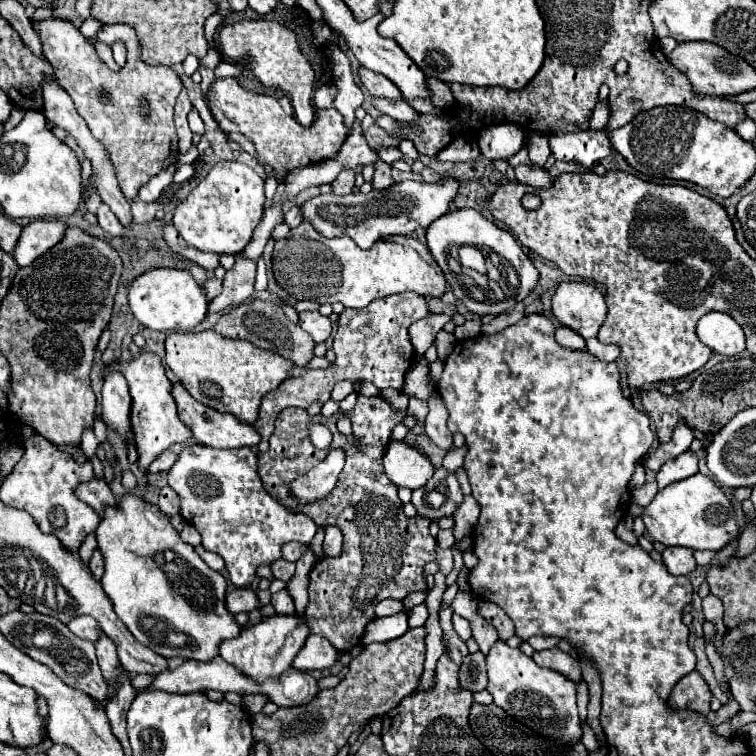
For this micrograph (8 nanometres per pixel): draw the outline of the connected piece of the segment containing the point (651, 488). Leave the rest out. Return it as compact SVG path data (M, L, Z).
M656 481L646 483L641 488L631 491L631 500L640 506L648 506L659 491Z

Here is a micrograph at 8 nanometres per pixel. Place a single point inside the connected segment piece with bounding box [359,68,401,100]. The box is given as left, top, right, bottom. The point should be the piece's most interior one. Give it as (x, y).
(377, 85)

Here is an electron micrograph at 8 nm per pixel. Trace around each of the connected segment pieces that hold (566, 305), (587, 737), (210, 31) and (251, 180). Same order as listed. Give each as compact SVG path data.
M561 282L553 296L553 316L583 338L597 336L607 318L605 296L587 282Z
M585 722L585 724L582 726L583 736L581 741L587 748L588 752L594 752L594 750L599 748L599 744L597 742L596 736L593 736L593 732L591 732L587 726L587 722Z
M215 12L211 18L207 18L207 22L205 22L205 38L207 38L209 48L213 46L213 38L215 38L215 34L217 34L223 20L225 20L225 16L221 16L219 12Z
M219 162L211 172L181 200L173 212L173 226L197 250L215 254L239 254L265 208L265 180L253 168L239 162Z

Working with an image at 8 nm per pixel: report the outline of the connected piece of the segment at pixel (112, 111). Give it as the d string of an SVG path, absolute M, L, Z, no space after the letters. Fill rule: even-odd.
M47 18L33 26L43 42L45 58L53 66L57 82L75 102L75 108L89 126L91 134L105 146L109 160L115 168L121 192L127 200L137 198L137 190L151 176L177 162L179 150L173 124L173 106L181 90L179 76L167 66L149 66L141 62L141 46L131 26L123 24L127 64L119 72L109 70L99 60L93 44L89 44L89 40L85 40L79 30L73 28L69 22ZM105 92L111 96L109 102L99 96ZM139 96L147 96L147 100L151 102L151 114L147 120L139 116Z

